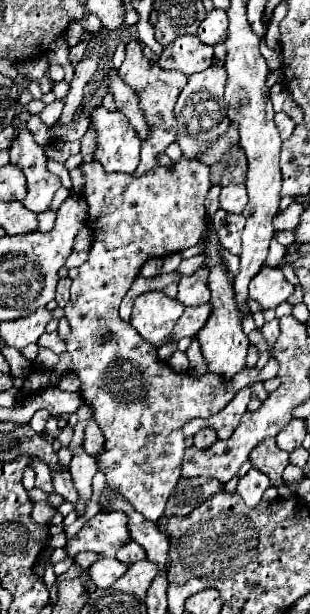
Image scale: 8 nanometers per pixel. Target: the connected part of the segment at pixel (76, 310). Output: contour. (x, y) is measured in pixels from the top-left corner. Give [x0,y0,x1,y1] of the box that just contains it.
[65,157,279,523]

